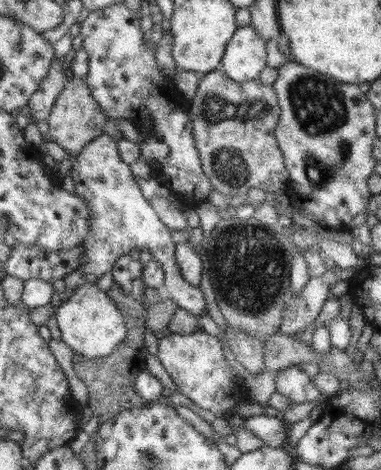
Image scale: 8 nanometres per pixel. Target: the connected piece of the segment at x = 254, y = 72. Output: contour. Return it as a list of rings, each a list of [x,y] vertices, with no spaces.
[[[251,25],[242,26],[227,43],[220,69],[229,79],[241,83],[259,78],[266,62],[265,41]]]

